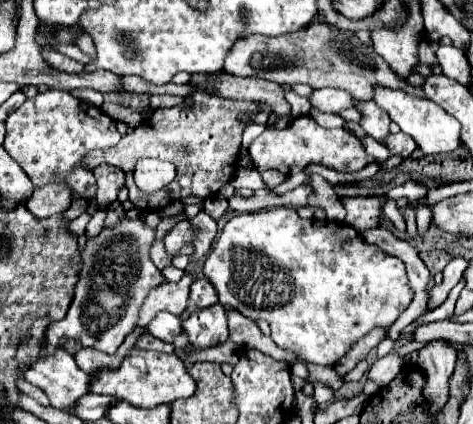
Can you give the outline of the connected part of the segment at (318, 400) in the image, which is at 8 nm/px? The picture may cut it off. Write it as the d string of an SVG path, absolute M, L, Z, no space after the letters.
M311 382L311 384L313 384L315 408L317 408L321 403L329 402L329 400L335 396L335 392L333 392L331 386L327 386L327 384L323 384L323 382Z

